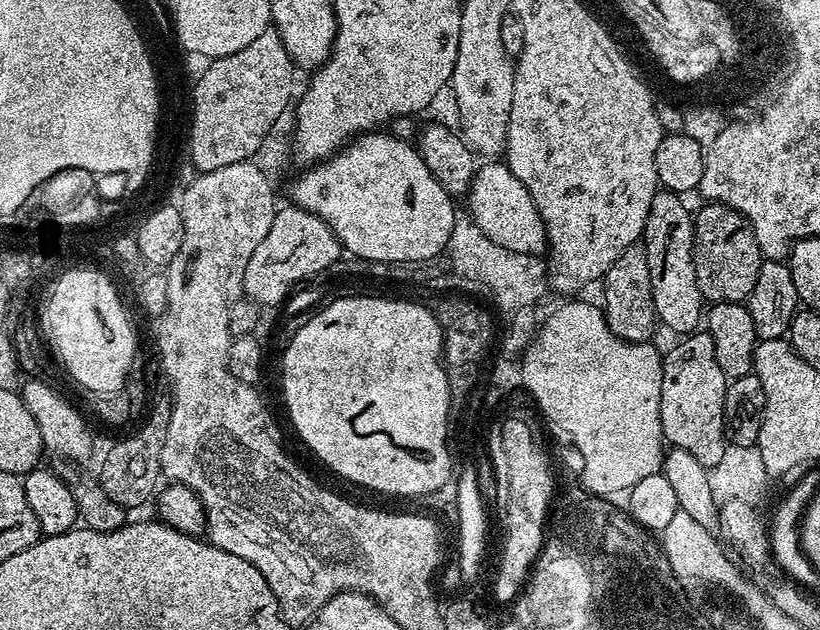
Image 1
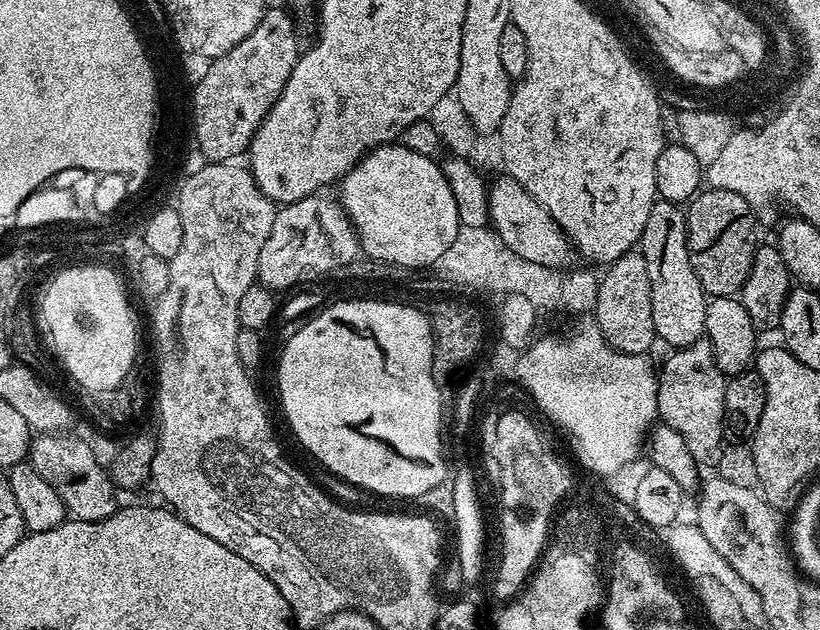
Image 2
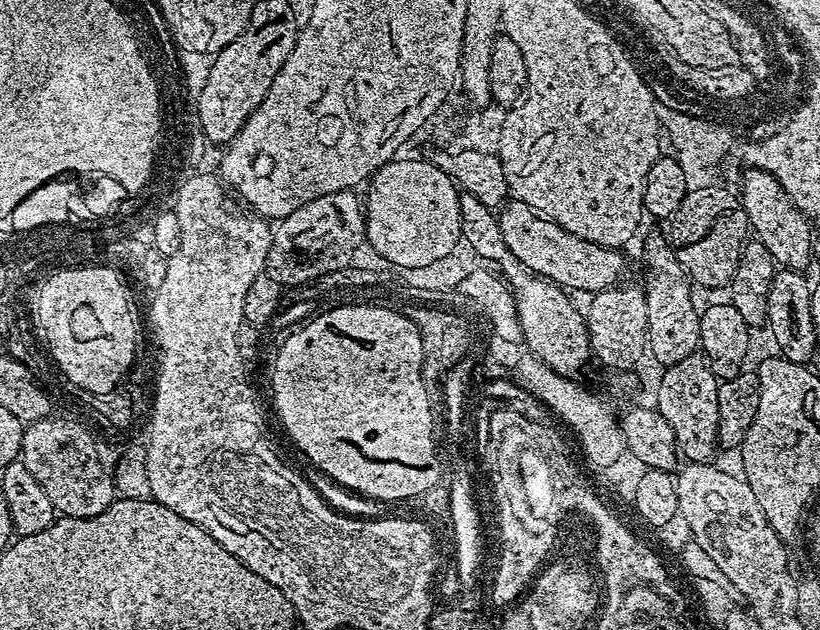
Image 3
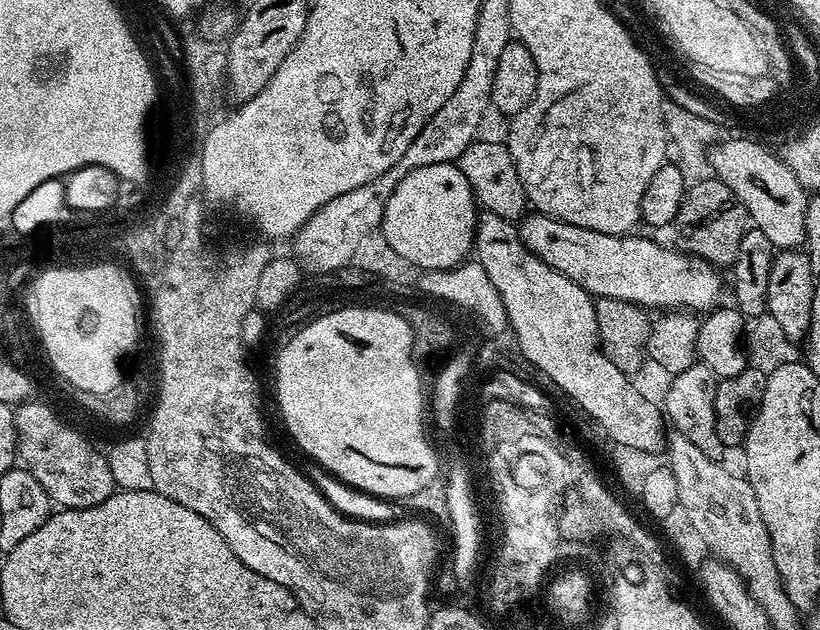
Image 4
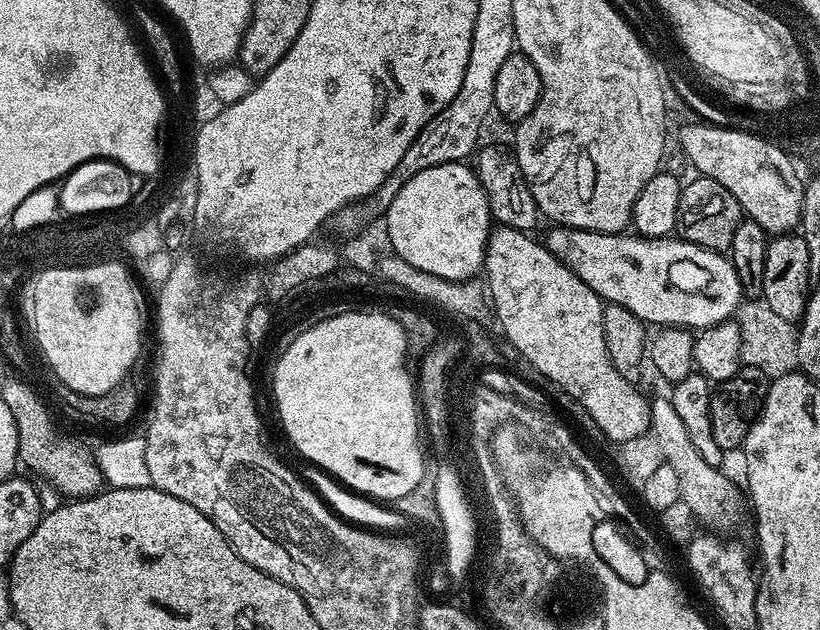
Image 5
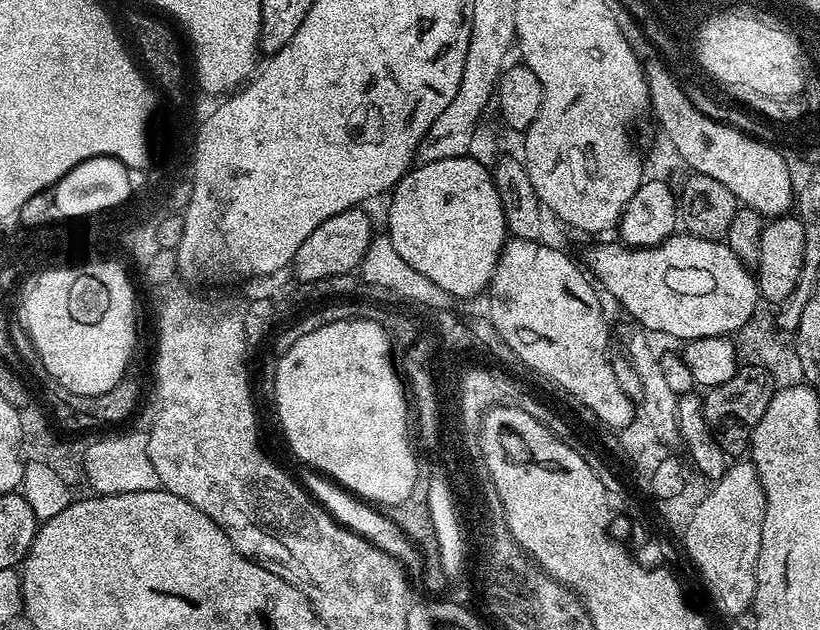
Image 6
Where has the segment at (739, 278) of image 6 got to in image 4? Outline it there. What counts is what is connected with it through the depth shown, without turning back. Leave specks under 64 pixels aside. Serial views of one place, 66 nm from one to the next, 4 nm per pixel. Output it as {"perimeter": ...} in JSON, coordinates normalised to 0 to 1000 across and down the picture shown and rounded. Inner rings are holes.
{"perimeter":[[[656,335],[640,341],[633,351],[632,367],[639,389],[656,410],[661,410],[666,422],[680,429],[680,435],[690,435],[695,448],[705,448],[705,454],[710,454],[710,460],[715,460],[723,473],[738,470],[762,476],[779,483],[787,492],[843,492],[849,498],[874,487],[879,433],[872,419],[859,414],[854,406],[840,405],[823,392],[809,394],[785,375],[776,375],[777,371],[729,371],[729,365],[715,365],[710,359],[691,356]]]}

